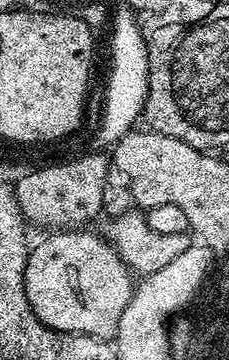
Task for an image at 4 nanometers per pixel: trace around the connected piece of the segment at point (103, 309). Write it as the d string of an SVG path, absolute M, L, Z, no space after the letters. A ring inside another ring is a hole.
M54 230L46 236L42 241L35 243L30 250L30 257L26 263L24 270L24 290L28 294L28 302L32 306L32 310L36 314L36 318L40 318L40 322L44 322L49 328L55 328L57 332L83 332L86 336L101 336L110 338L118 331L118 323L124 314L124 310L128 306L130 299L134 297L135 281L132 279L132 273L126 267L126 263L120 258L120 254L114 249L114 245L110 243L105 235L97 236L94 232L86 232L90 230Z

